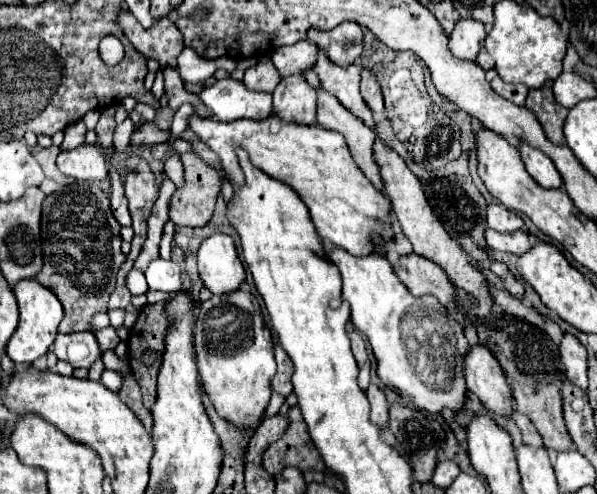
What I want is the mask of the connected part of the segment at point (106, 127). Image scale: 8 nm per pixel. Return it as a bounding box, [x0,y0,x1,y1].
[95,114,115,146]

